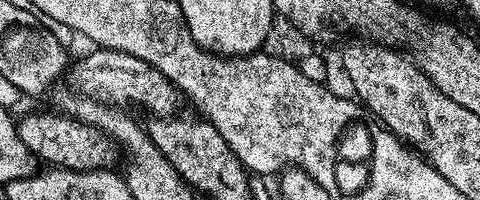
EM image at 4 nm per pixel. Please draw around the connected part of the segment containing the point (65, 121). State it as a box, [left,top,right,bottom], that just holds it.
[18,111,117,171]

